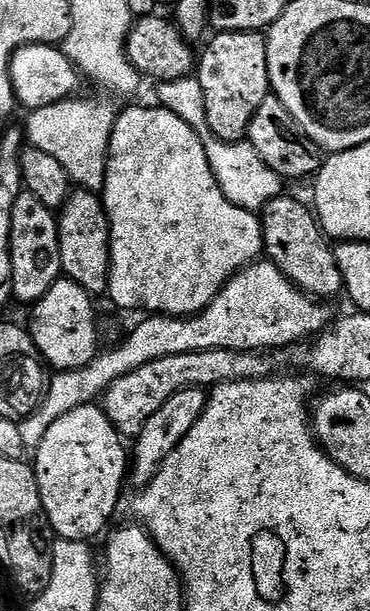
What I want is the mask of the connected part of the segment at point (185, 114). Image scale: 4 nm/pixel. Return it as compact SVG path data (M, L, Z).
M196 77L176 79L166 83L158 82L156 87L156 102L171 113L175 113L175 117L187 121L187 125L191 125L191 129L195 129L199 141L203 141L203 149L207 153L211 173L215 173L215 181L219 181L219 189L223 189L227 201L240 207L260 209L275 197L283 194L281 175L275 173L275 169L271 169L271 165L267 165L267 161L263 161L263 157L259 157L259 153L250 143L247 141L228 143L215 137L211 125L207 125L207 101L203 101L203 85Z

